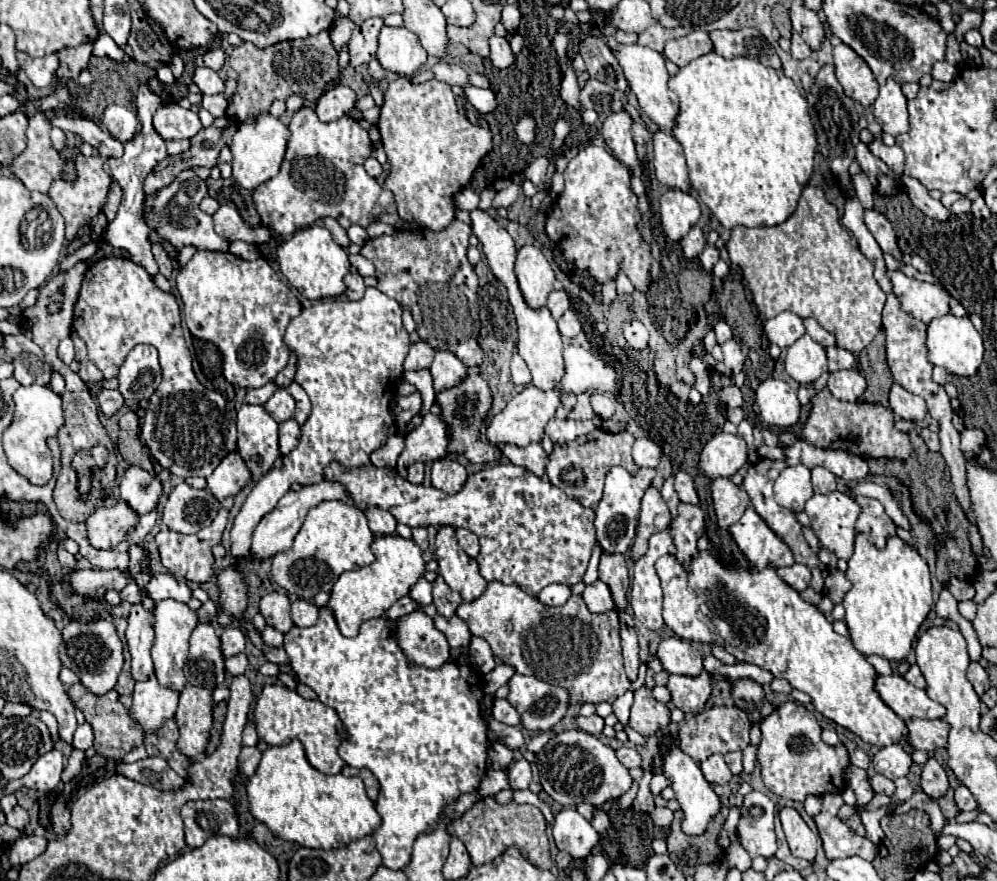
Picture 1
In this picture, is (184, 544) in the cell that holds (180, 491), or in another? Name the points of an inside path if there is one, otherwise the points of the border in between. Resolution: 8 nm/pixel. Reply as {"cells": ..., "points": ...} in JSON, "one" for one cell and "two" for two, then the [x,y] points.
{"cells":"two","points":[[168,530],[186,535],[198,533],[200,529],[212,523],[222,505]]}

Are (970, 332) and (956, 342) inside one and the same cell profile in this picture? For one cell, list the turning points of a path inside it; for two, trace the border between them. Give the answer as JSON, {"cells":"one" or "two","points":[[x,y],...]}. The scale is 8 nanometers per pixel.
{"cells":"one","points":[[963,337]]}

